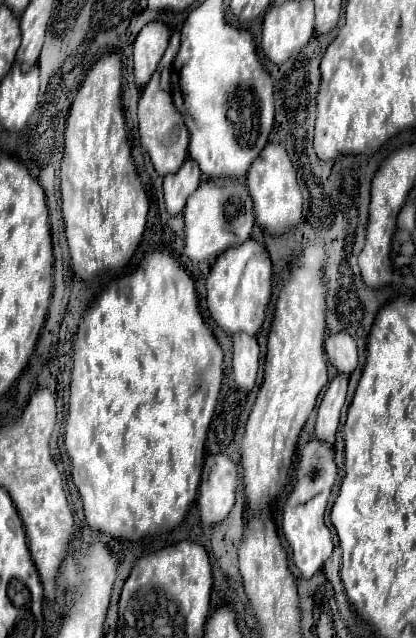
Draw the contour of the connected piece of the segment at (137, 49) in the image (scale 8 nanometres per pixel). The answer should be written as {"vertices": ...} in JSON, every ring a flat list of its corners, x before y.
{"vertices":[[151,22,143,26,139,36,135,38,133,44,133,76,135,76,135,86,141,90,153,76,153,72,159,66,159,60,167,48,169,42,169,28,161,22]]}

